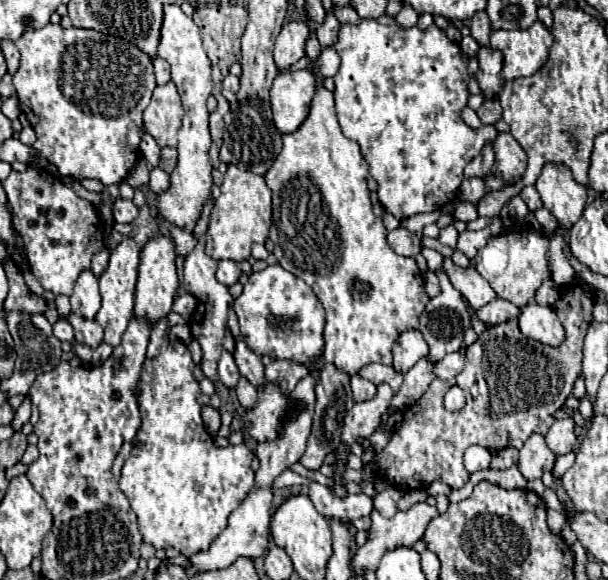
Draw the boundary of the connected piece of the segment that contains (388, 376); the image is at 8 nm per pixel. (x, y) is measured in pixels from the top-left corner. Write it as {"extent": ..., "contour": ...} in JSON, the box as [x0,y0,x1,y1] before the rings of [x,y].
{"extent":[358,365,402,391],"contour":[[[368,365],[362,367],[358,371],[360,377],[380,385],[380,383],[388,383],[394,391],[398,391],[398,387],[402,385],[402,373],[398,373],[394,367],[386,367],[386,365]]]}

